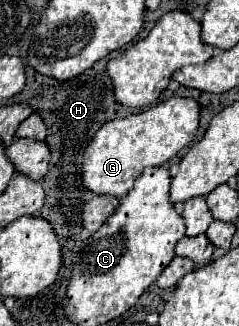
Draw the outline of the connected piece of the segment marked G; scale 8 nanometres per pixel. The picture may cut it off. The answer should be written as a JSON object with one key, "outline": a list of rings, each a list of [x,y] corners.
{"outline":[[[169,98],[145,112],[131,114],[121,120],[111,120],[101,126],[93,140],[89,142],[83,164],[81,182],[93,194],[111,194],[121,198],[133,186],[135,176],[139,176],[149,166],[161,166],[181,148],[185,148],[199,126],[199,104],[191,98]]]}

